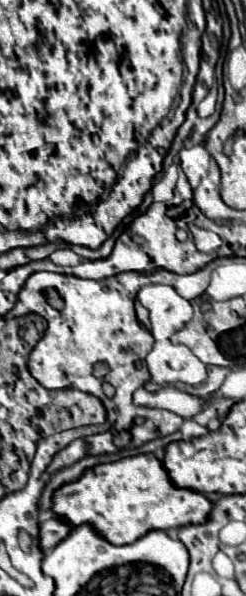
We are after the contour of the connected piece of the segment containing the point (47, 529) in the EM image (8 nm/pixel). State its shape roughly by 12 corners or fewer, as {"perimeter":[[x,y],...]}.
{"perimeter":[[59,519],[39,525],[41,551],[53,549],[71,531]]}

